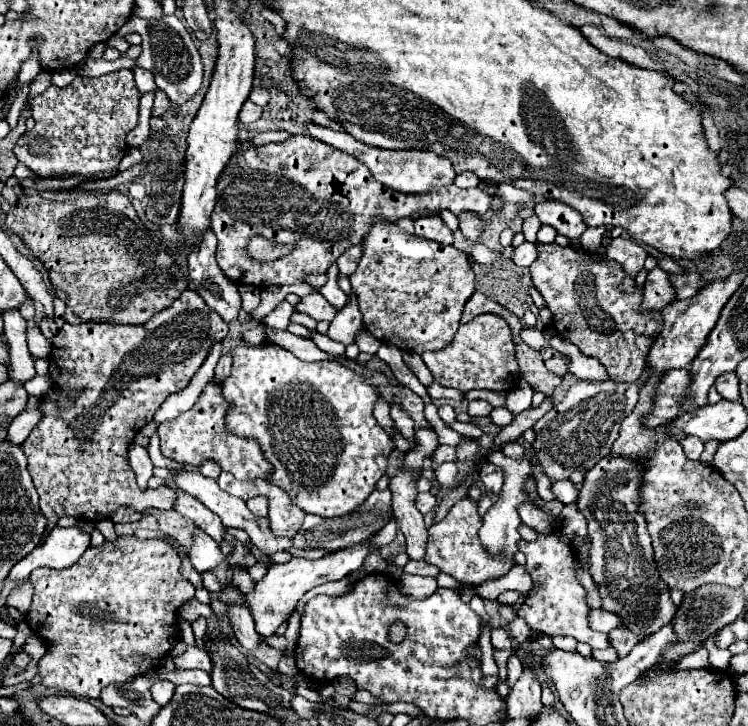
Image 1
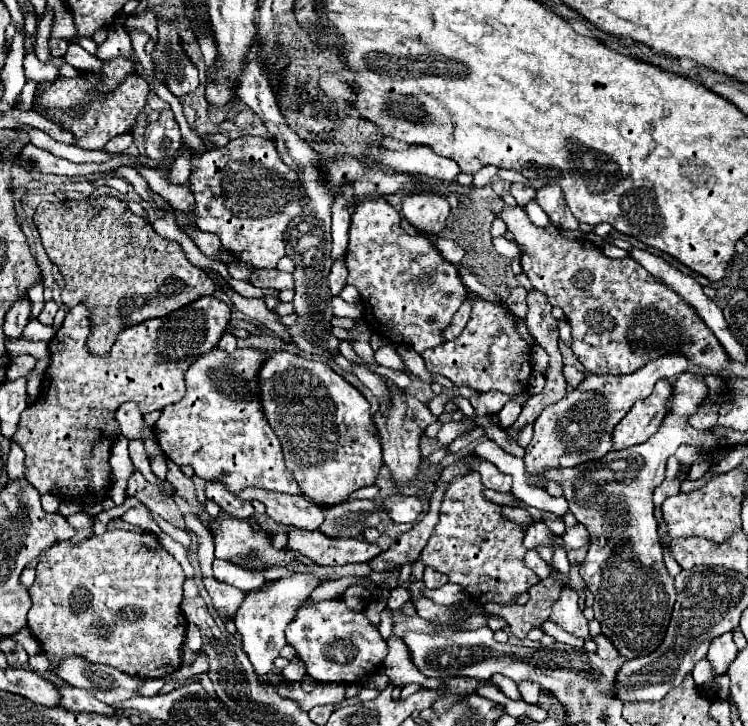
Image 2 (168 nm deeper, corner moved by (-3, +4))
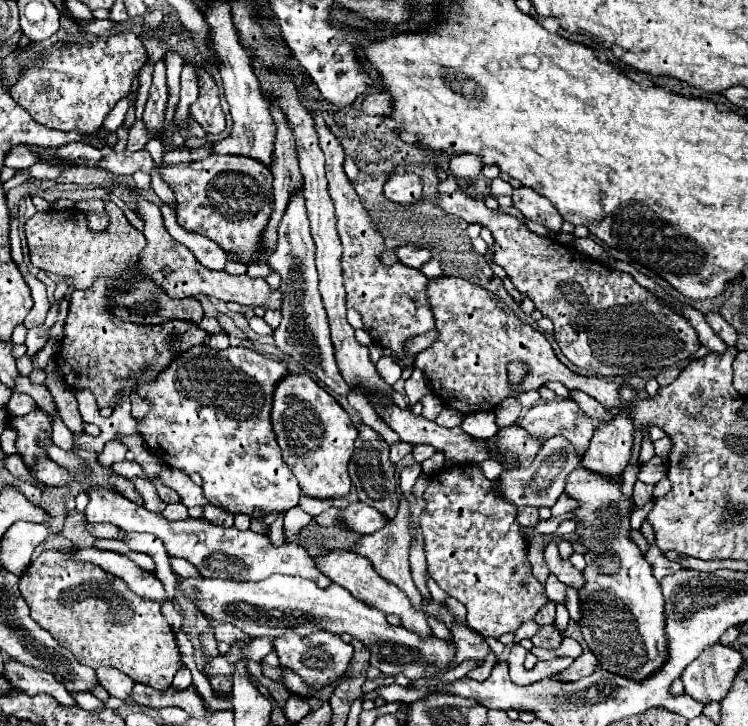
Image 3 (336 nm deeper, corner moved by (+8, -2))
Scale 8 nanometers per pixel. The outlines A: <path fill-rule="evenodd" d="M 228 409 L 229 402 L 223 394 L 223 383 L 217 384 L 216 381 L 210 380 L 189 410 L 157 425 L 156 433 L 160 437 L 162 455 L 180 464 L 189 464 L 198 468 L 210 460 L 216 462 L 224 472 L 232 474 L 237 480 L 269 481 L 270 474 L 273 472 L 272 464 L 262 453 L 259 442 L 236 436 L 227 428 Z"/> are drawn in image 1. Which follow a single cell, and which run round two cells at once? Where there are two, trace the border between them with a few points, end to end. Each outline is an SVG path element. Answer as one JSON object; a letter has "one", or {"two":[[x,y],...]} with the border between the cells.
{"A":"one"}

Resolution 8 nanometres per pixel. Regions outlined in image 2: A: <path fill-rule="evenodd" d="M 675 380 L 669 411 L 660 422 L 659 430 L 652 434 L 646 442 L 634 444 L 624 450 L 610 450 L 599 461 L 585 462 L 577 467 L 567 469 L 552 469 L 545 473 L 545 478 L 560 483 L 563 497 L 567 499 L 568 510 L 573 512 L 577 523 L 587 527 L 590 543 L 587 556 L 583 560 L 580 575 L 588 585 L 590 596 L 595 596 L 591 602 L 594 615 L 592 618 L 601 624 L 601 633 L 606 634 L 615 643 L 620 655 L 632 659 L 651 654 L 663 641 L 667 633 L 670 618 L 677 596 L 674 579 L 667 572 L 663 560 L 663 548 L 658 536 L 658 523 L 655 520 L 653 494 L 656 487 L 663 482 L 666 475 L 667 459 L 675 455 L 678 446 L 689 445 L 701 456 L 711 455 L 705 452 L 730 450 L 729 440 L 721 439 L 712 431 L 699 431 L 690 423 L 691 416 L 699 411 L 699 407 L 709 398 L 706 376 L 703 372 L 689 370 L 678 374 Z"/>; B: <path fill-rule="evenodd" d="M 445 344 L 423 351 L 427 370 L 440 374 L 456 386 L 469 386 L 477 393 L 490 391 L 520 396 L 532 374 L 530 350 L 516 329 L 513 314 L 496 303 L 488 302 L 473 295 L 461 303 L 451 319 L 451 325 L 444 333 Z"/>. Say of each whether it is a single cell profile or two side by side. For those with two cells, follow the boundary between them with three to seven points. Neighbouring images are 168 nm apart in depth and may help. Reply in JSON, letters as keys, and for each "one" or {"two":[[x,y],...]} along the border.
{"A":"one","B":{"two":[[471,297],[470,314],[463,329],[457,337],[446,341]]}}

